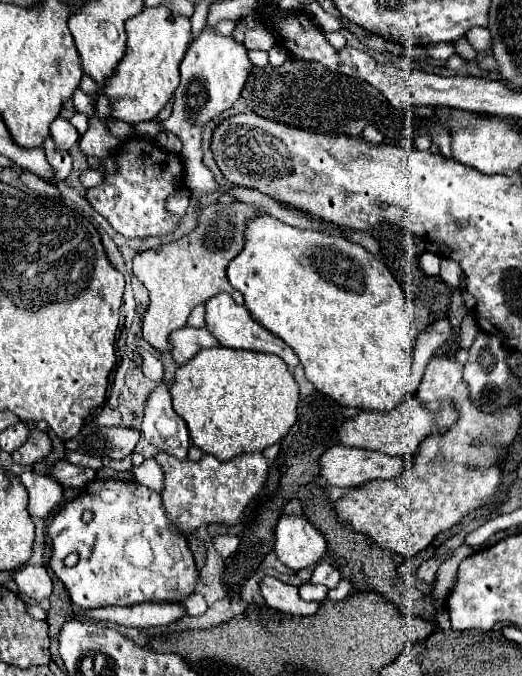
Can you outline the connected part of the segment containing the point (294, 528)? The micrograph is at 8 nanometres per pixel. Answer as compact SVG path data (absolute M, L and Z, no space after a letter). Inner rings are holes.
M304 514L280 518L276 526L274 550L290 570L302 570L316 564L326 554L326 546L324 536L320 536L320 532L308 524Z

